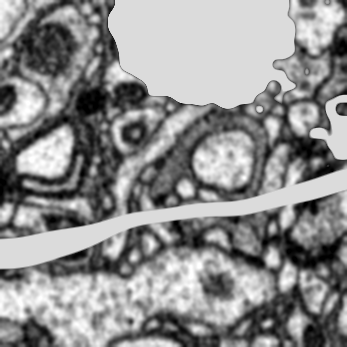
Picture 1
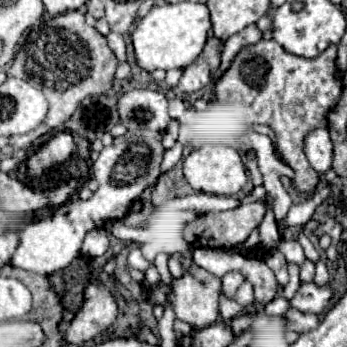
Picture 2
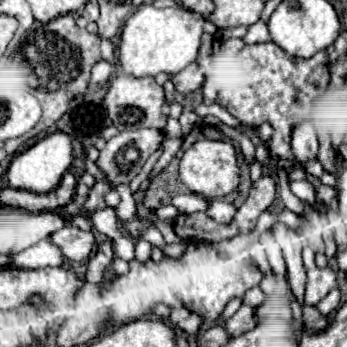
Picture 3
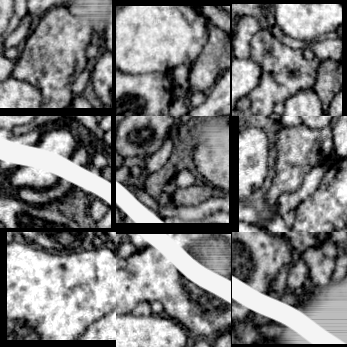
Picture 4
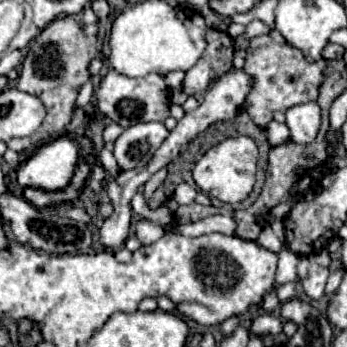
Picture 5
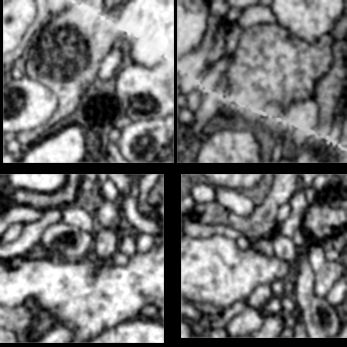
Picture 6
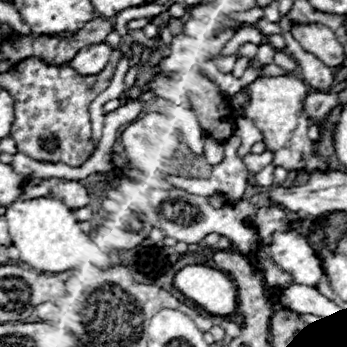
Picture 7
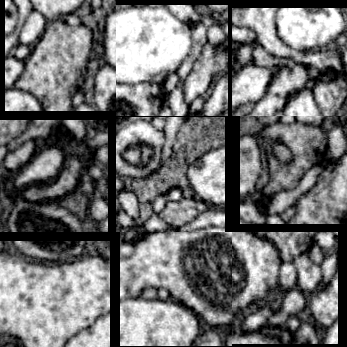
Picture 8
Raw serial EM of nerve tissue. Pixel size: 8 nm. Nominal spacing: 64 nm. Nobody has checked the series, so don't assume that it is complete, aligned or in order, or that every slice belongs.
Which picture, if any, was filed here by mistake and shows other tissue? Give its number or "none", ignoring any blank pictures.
none

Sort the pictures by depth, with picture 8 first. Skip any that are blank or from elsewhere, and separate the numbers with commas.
8, 4, 5, 1, 6, 3, 7, 2

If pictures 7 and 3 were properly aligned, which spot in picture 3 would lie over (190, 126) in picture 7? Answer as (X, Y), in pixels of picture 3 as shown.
(199, 205)

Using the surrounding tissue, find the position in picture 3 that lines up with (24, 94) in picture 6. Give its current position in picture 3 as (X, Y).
(9, 103)

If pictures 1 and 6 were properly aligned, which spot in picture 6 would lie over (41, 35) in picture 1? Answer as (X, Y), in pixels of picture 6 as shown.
(50, 41)

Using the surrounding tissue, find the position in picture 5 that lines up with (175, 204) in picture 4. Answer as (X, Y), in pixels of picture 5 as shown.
(174, 220)

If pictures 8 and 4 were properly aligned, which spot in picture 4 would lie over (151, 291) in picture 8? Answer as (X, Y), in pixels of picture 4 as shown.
(143, 302)

